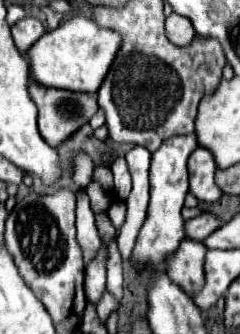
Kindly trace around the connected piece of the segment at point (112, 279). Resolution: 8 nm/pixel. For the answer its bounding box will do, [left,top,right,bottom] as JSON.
[107,245,123,301]

